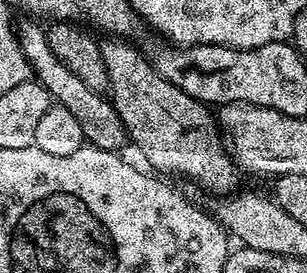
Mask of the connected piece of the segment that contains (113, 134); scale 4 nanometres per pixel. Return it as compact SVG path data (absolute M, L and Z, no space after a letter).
M24 18L22 20L24 21L21 24L19 21L16 28L19 46L22 48L27 62L31 65L33 75L40 85L46 88L49 97L78 118L85 141L89 145L103 150L121 151L121 147L124 144L125 146L127 145L128 137L125 132L125 126L122 124L117 110L113 108L111 101L103 93L86 87L86 84L74 72L70 72L54 56L54 52L50 50L47 31L35 19Z

